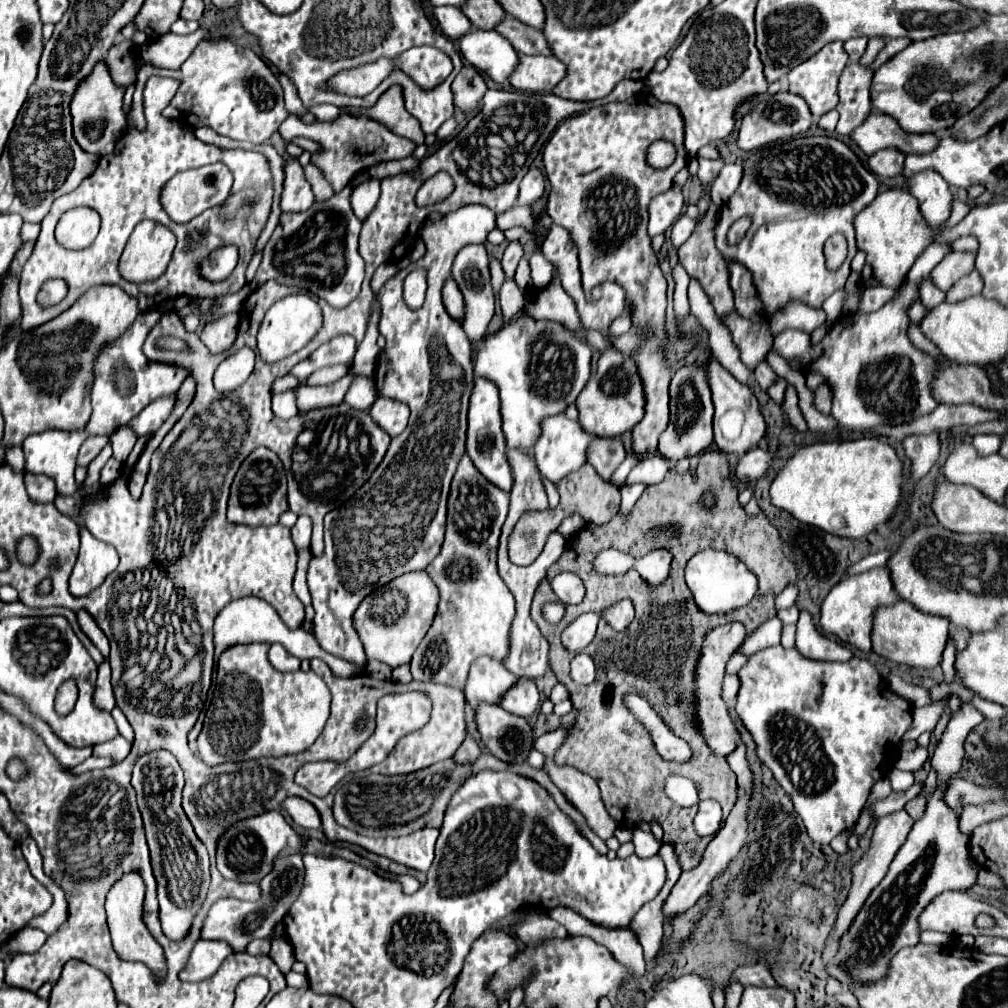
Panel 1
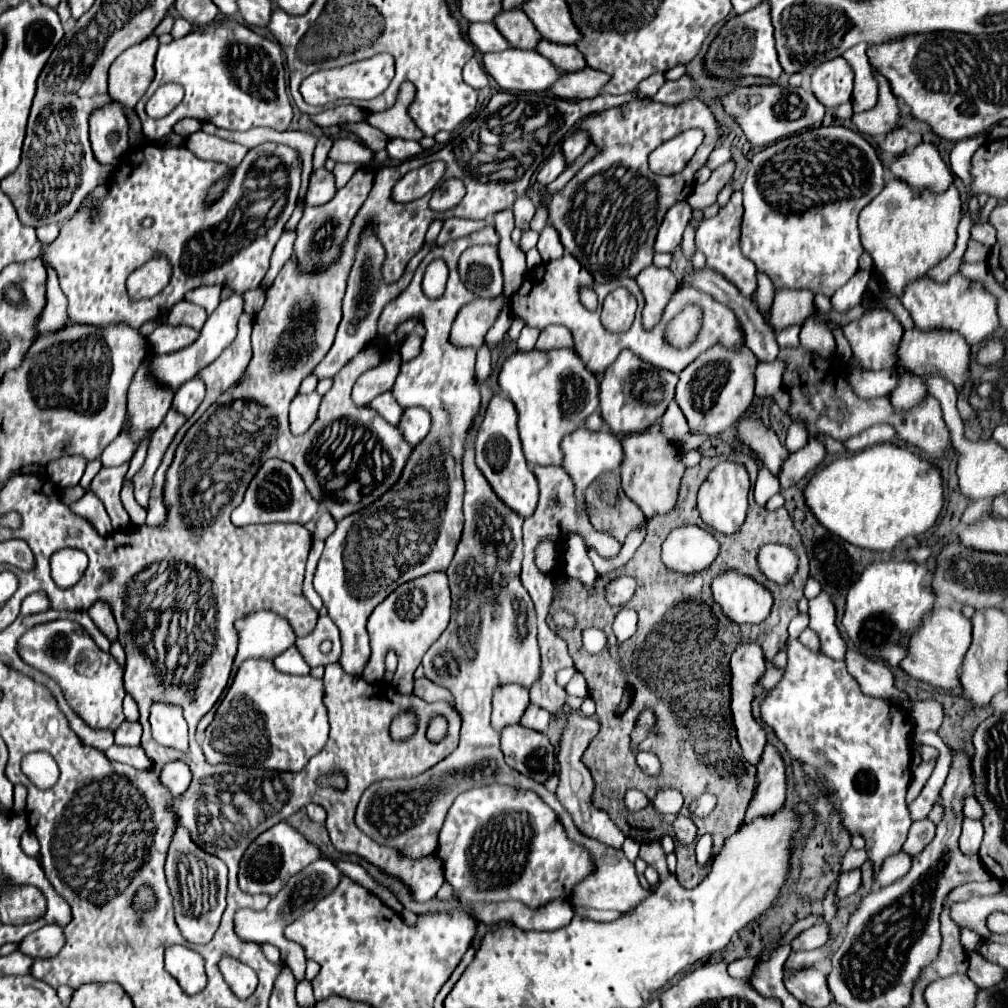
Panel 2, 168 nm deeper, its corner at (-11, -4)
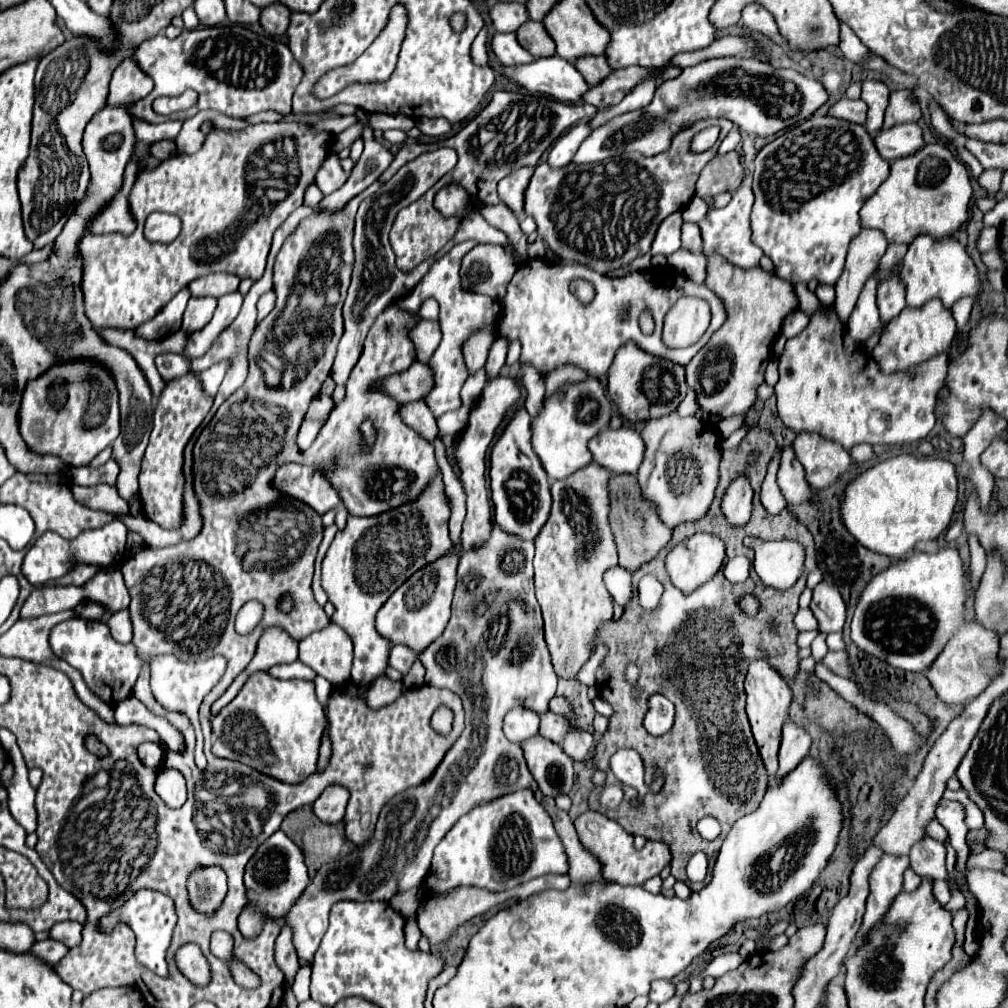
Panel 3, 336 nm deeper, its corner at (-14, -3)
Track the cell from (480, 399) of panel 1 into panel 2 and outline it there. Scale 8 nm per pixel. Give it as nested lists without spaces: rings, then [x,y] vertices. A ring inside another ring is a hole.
[[[498,394],[490,400],[484,422],[478,428],[476,436],[476,466],[492,486],[494,494],[518,516],[528,518],[534,514],[538,504],[538,480],[534,472],[528,468],[528,462],[522,452],[520,436],[518,436],[518,412],[514,404]]]

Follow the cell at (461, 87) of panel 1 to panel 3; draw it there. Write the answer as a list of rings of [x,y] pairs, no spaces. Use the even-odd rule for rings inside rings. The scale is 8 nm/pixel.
[[[487,27],[481,29],[481,33],[475,37],[473,47],[471,47],[471,59],[475,65],[479,67],[487,67],[489,63],[489,55],[487,55],[487,45],[489,45],[489,37],[487,37]]]

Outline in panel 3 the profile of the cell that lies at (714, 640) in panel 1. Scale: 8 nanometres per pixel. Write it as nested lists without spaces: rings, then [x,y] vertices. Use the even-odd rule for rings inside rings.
[[[755,659],[747,671],[745,679],[745,695],[747,695],[747,717],[751,725],[751,733],[755,737],[755,743],[759,747],[761,759],[769,775],[773,777],[777,771],[777,751],[781,743],[781,725],[787,719],[787,711],[791,705],[791,689],[787,687],[787,681],[763,659]]]

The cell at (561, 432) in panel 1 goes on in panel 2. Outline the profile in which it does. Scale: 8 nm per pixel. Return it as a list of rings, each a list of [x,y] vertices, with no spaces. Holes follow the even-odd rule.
[[[580,428],[562,440],[562,448],[564,448],[564,470],[572,476],[574,484],[576,484],[576,497],[580,510],[584,502],[584,490],[590,486],[590,482],[604,472],[612,472],[612,470],[620,468],[620,464],[624,460],[622,442],[610,430],[592,432],[592,430]]]

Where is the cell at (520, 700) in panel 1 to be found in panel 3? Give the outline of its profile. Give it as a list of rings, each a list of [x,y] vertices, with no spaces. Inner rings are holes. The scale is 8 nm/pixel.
[[[541,713],[539,717],[541,717],[539,733],[553,743],[561,743],[563,735],[567,733],[567,719],[563,719],[555,713]]]

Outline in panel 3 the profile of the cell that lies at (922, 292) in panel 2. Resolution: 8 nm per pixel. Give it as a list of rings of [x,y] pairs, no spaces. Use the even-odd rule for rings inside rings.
[[[919,235],[911,245],[907,255],[901,261],[899,269],[899,279],[905,287],[905,301],[907,307],[923,307],[931,299],[941,299],[947,309],[951,309],[959,299],[971,297],[973,301],[979,299],[981,295],[981,279],[979,271],[965,251],[961,243],[957,243],[953,237],[945,241],[933,241],[927,235]]]

